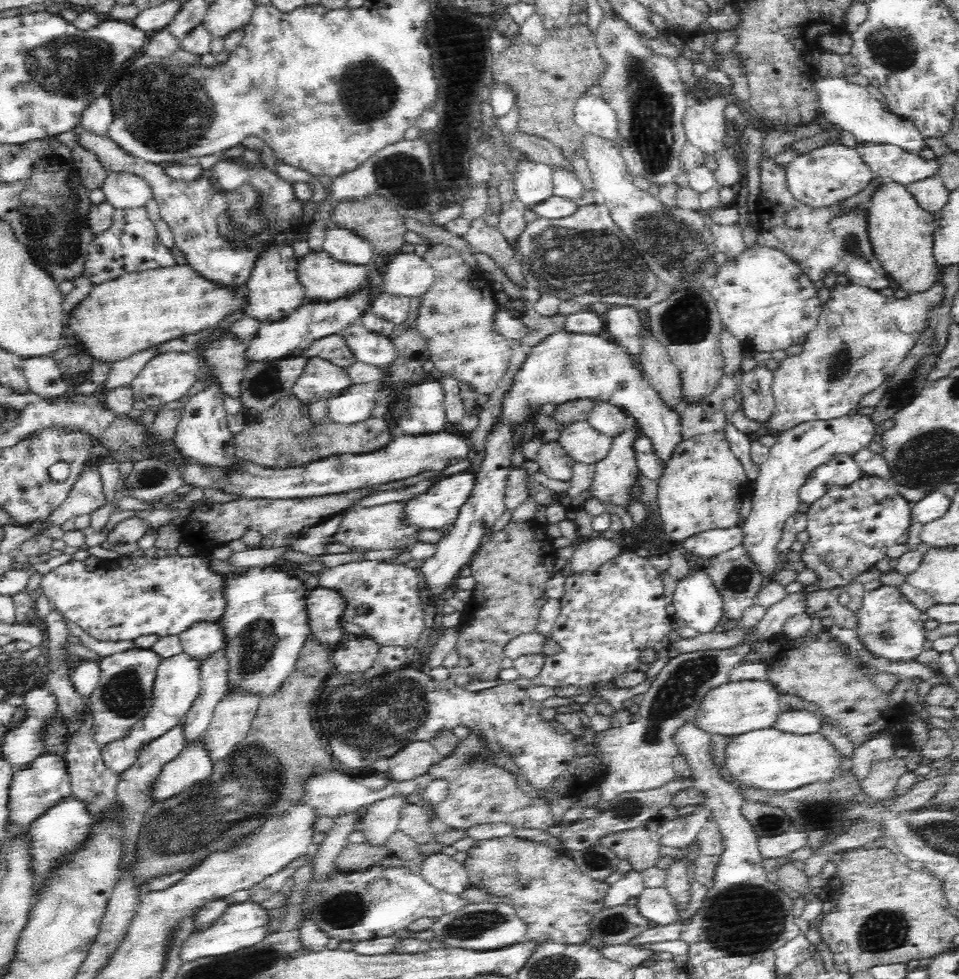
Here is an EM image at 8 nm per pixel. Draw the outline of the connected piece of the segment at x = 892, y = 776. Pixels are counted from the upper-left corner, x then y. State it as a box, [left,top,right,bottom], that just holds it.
[861,755,908,801]

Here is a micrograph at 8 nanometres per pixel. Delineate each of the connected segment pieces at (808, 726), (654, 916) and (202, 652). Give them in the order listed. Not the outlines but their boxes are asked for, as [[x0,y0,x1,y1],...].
[[772,708,822,736],[637,888,678,925],[179,623,225,664]]

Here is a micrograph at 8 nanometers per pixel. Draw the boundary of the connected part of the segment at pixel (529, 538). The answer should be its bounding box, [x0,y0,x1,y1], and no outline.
[449,522,556,687]

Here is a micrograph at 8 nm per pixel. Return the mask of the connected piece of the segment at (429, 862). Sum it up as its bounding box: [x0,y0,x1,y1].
[417,853,468,895]

